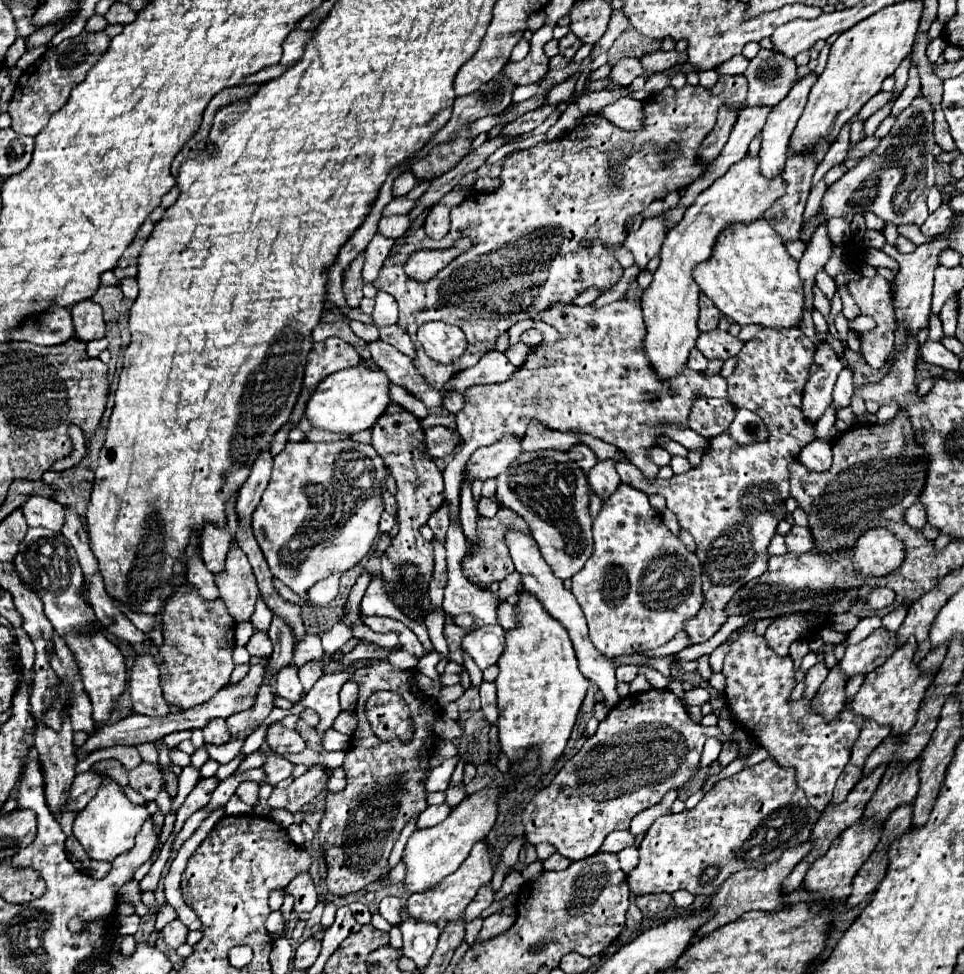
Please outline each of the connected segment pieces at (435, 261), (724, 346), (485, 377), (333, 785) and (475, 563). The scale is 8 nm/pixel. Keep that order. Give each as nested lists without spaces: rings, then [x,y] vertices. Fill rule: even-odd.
[[[463,238],[451,250],[419,250],[419,252],[413,252],[405,264],[405,272],[407,272],[407,276],[411,276],[419,282],[429,280],[445,264],[449,264],[455,256],[459,256],[461,252],[465,252],[469,248],[471,248],[471,240]]]
[[[717,328],[717,330],[711,330],[711,332],[703,332],[697,338],[695,348],[707,358],[727,360],[727,358],[735,356],[743,348],[743,344],[745,342],[741,342],[737,336],[731,336],[729,332],[723,332],[723,330]]]
[[[491,350],[487,352],[473,368],[463,370],[459,376],[453,376],[447,384],[455,384],[457,392],[465,392],[475,384],[499,384],[515,376],[517,368],[507,360],[505,352]]]
[[[337,768],[337,770],[333,770],[331,778],[327,780],[327,790],[329,792],[341,792],[345,788],[345,784],[347,784],[345,772],[343,772],[342,768]]]
[[[501,506],[497,516],[495,518],[485,518],[485,516],[479,516],[477,520],[477,536],[479,536],[479,544],[469,544],[467,546],[467,554],[463,556],[461,560],[461,568],[463,568],[463,574],[469,582],[477,584],[479,588],[489,588],[491,582],[501,582],[507,574],[511,574],[515,568],[513,568],[513,560],[509,556],[509,548],[507,548],[507,542],[505,542],[505,536],[507,532],[511,530],[517,530],[517,532],[523,532],[523,534],[529,534],[527,530],[527,522],[513,510]]]

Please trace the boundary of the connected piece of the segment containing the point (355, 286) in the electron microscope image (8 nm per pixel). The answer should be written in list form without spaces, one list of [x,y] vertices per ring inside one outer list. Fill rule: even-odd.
[[[361,252],[343,272],[343,290],[349,306],[359,306],[359,300],[363,298],[363,278],[361,278],[361,268],[365,262],[365,254]]]

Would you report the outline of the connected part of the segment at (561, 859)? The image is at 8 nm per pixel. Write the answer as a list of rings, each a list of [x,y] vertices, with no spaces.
[[[555,852],[547,860],[543,860],[543,870],[565,870],[569,864],[571,864],[569,858],[565,858],[565,856],[561,856],[561,854]]]

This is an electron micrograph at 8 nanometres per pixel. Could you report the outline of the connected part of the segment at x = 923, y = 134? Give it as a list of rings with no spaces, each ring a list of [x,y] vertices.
[[[917,96],[911,106],[897,116],[891,132],[881,138],[879,146],[827,188],[821,202],[823,218],[849,212],[873,212],[895,226],[913,224],[921,228],[927,220],[927,194],[935,182],[933,146],[933,106],[925,96]]]

